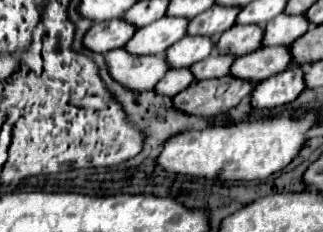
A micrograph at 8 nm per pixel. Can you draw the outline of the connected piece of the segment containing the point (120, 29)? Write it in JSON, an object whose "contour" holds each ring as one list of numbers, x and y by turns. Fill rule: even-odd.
{"contour":[[124,20,98,22,98,24,92,24,90,30,84,34,82,44,84,44,84,48,88,48,92,52,104,54,104,52,122,48,132,38,134,32,136,32,136,28,126,24]]}

